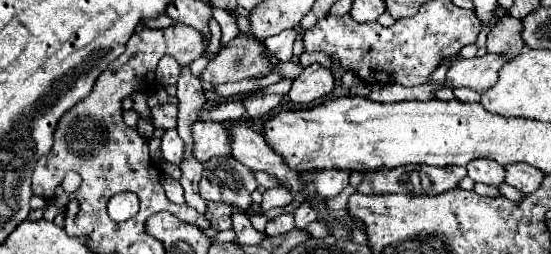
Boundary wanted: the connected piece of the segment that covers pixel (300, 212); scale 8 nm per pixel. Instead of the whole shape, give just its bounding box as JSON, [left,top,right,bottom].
[295,204,317,230]

